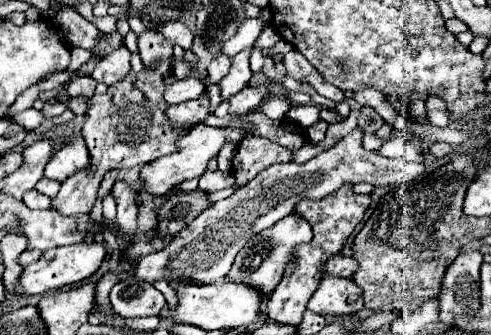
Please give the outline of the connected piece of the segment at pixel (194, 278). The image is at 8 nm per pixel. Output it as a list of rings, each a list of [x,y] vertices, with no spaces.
[[[355,128],[349,136],[345,136],[333,148],[323,150],[315,158],[305,164],[273,164],[257,174],[249,184],[239,188],[233,196],[215,202],[211,208],[201,212],[197,220],[193,220],[187,228],[173,238],[169,246],[161,252],[153,252],[143,256],[137,262],[137,278],[143,282],[153,284],[155,280],[167,282],[215,282],[225,278],[229,272],[237,252],[247,244],[247,240],[261,230],[273,226],[277,220],[289,216],[293,206],[303,198],[319,200],[343,184],[357,184],[369,182],[373,186],[387,186],[387,184],[409,184],[425,172],[425,164],[405,162],[401,158],[385,158],[381,154],[367,152],[361,146],[363,128]]]

